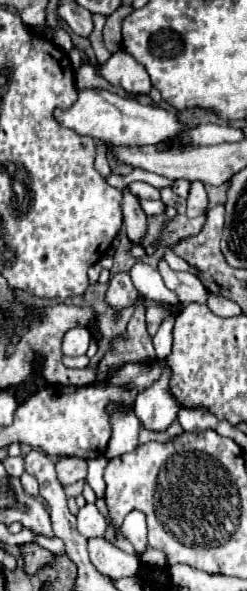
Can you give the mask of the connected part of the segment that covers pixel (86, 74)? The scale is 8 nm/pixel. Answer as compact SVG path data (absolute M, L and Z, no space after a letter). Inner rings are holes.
M83 64L81 68L77 68L75 72L75 82L77 82L77 88L79 90L93 90L93 88L107 88L109 92L115 92L119 96L127 96L127 92L123 88L117 88L117 86L111 86L105 78L97 76L95 68L91 64Z

